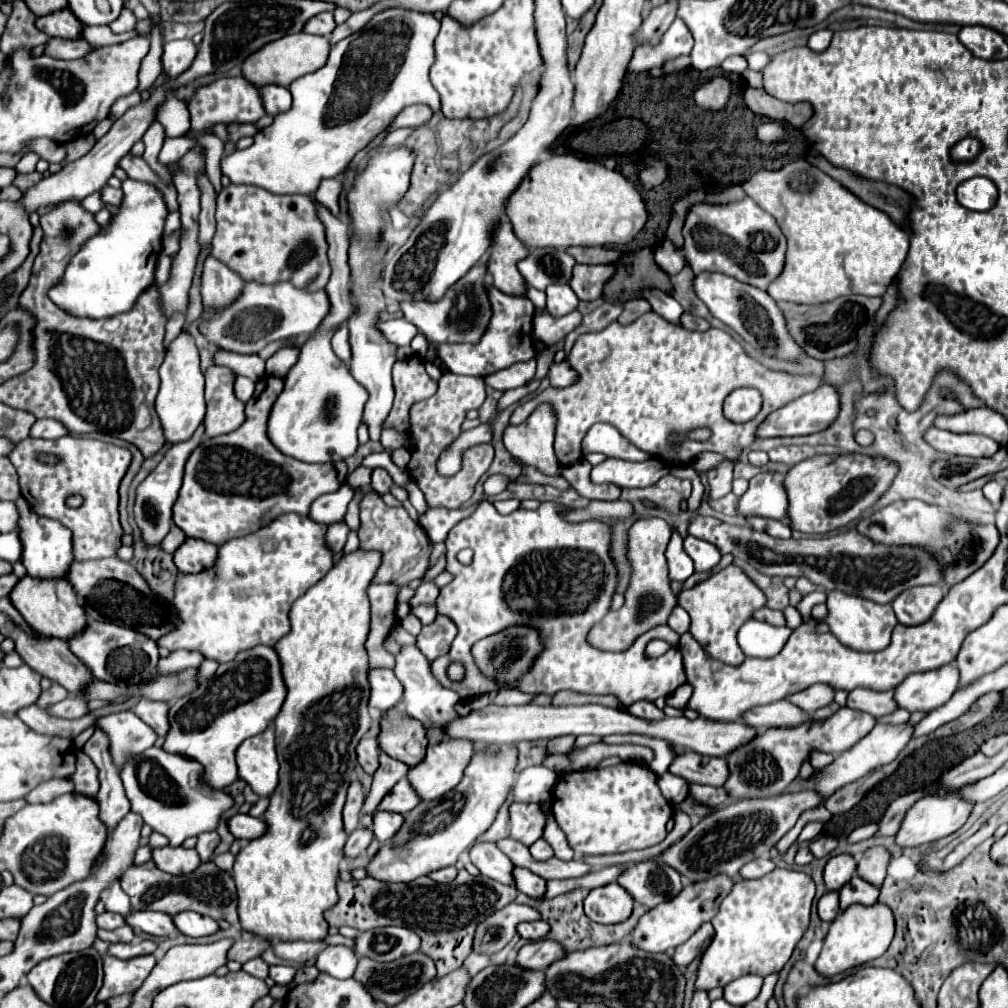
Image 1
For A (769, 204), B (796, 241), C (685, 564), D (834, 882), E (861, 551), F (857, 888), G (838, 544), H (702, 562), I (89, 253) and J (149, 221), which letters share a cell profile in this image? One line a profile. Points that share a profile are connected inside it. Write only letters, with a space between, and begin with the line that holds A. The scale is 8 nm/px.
A B
C
D
E G
F
H
I J

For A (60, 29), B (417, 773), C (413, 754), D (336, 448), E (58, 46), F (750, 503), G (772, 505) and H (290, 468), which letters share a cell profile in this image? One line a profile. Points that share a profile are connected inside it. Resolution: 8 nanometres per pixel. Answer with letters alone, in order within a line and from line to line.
A
B
C
D
E
F G
H

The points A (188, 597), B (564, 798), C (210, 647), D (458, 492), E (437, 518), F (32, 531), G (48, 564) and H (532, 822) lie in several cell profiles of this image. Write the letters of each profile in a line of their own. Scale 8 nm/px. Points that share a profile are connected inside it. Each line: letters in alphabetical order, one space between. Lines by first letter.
A C
B
D
E
F G
H

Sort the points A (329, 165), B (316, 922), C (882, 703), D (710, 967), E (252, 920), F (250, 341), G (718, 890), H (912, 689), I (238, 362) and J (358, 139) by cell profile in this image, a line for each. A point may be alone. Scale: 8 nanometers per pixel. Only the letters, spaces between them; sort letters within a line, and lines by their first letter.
A J
B E
C
D
F
G
H
I

